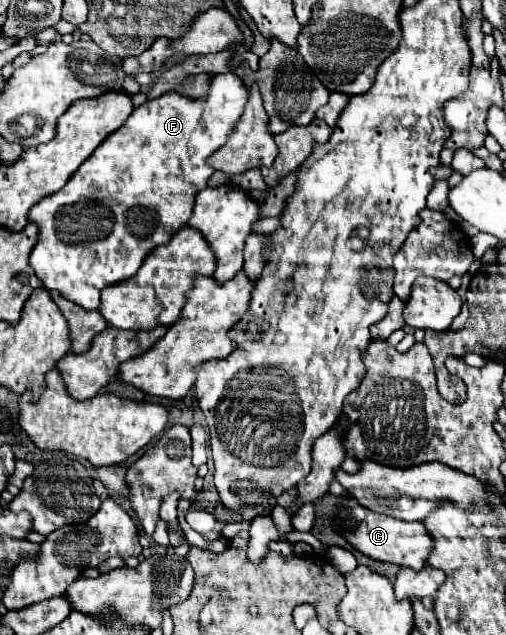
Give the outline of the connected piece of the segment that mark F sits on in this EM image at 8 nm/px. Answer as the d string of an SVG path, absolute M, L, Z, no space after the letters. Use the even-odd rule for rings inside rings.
M251 50L231 56L229 72L213 76L205 98L193 100L179 92L165 92L163 96L135 108L123 128L107 136L107 140L89 156L87 164L83 164L83 168L79 168L79 172L75 172L75 176L71 176L59 192L45 196L29 210L29 222L39 228L37 244L29 256L29 266L47 290L57 290L63 298L85 310L97 310L99 292L105 286L135 276L143 258L153 248L167 244L171 236L187 224L197 192L207 186L209 176L215 172L207 164L207 158L227 142L247 104L249 90L235 74L235 68L243 62L255 70L259 56Z

